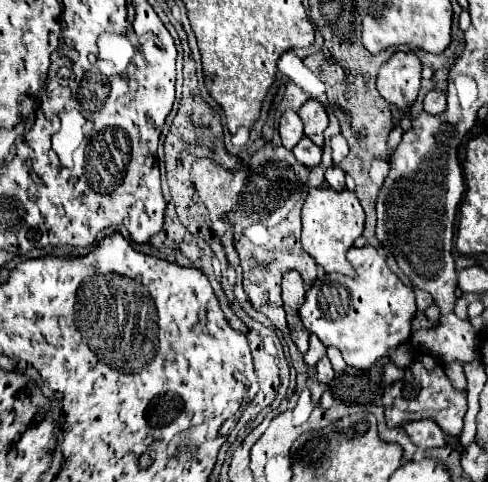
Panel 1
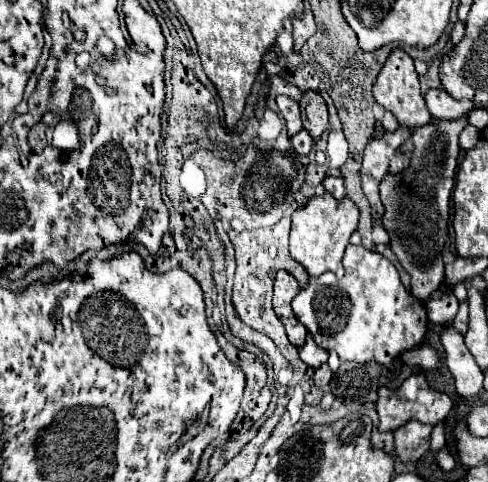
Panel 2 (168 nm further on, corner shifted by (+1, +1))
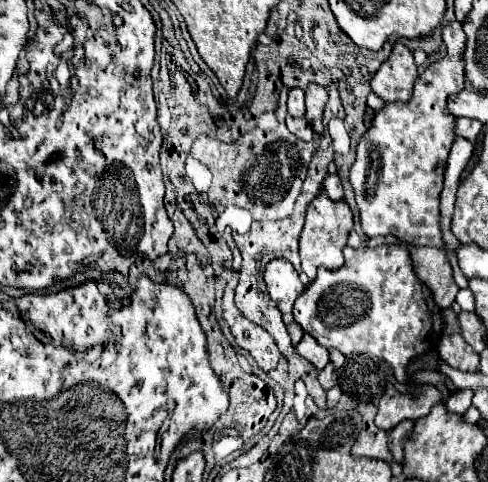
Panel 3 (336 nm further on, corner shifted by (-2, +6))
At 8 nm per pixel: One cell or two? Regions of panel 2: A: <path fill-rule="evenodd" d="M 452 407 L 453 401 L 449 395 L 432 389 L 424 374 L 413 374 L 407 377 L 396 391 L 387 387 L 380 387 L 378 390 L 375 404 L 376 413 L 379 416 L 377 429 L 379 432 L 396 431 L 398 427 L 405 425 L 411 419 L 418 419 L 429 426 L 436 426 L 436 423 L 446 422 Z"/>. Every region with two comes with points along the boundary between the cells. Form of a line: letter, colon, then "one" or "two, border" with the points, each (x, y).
A: one

